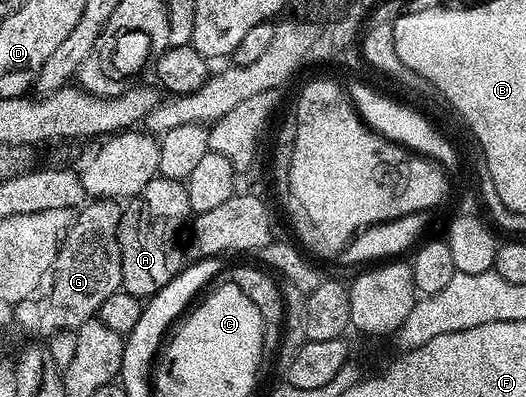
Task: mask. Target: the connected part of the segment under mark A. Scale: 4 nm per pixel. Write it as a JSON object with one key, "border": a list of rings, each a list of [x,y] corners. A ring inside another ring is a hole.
{"border":[[[156,178],[126,201],[123,217],[119,223],[119,249],[121,250],[122,291],[140,298],[148,298],[161,290],[170,279],[185,267],[185,252],[179,249],[179,231],[188,223],[192,215],[186,183],[178,180]]]}

